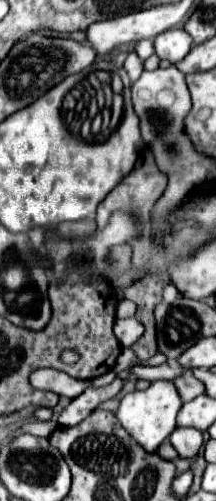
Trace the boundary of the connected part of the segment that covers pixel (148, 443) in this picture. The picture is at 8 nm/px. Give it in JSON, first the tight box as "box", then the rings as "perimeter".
{"box":[116,381,182,451],"perimeter":[[[154,381],[150,383],[148,389],[144,391],[132,391],[126,393],[120,401],[120,407],[116,411],[118,421],[122,423],[122,427],[146,449],[146,451],[156,451],[160,447],[160,443],[174,431],[176,427],[176,415],[182,407],[182,399],[174,387],[172,381]]]}

